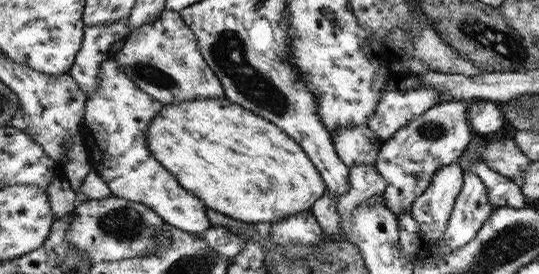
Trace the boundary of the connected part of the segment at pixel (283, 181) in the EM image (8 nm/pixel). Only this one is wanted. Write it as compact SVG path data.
M227 98L186 100L185 102L163 105L157 118L154 118L154 128L150 128L149 148L154 148L154 156L158 156L158 160L162 160L162 164L166 164L166 168L170 168L169 171L174 172L174 176L178 176L178 180L182 180L182 184L186 184L186 188L190 188L190 192L194 192L194 196L198 194L197 197L205 202L207 210L214 210L244 223L255 224L260 222L274 224L282 221L282 219L288 219L292 215L310 210L319 199L325 198L325 194L328 191L321 173L318 172L316 165L310 160L305 149L289 134L286 136L282 130L273 121L266 120L265 117L258 116L257 113L250 112L239 104L229 102Z

